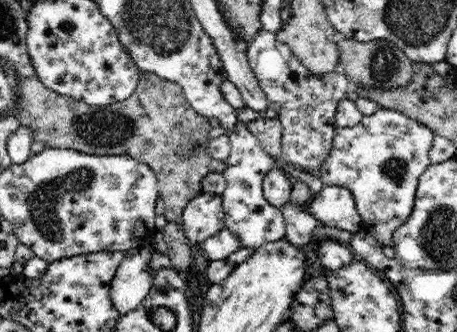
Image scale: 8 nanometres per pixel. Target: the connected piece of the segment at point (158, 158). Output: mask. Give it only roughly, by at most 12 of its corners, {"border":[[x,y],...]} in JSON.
{"border":[[142,71],[108,106],[24,78],[18,124],[44,150],[128,154],[168,222],[222,172],[208,117]]}

